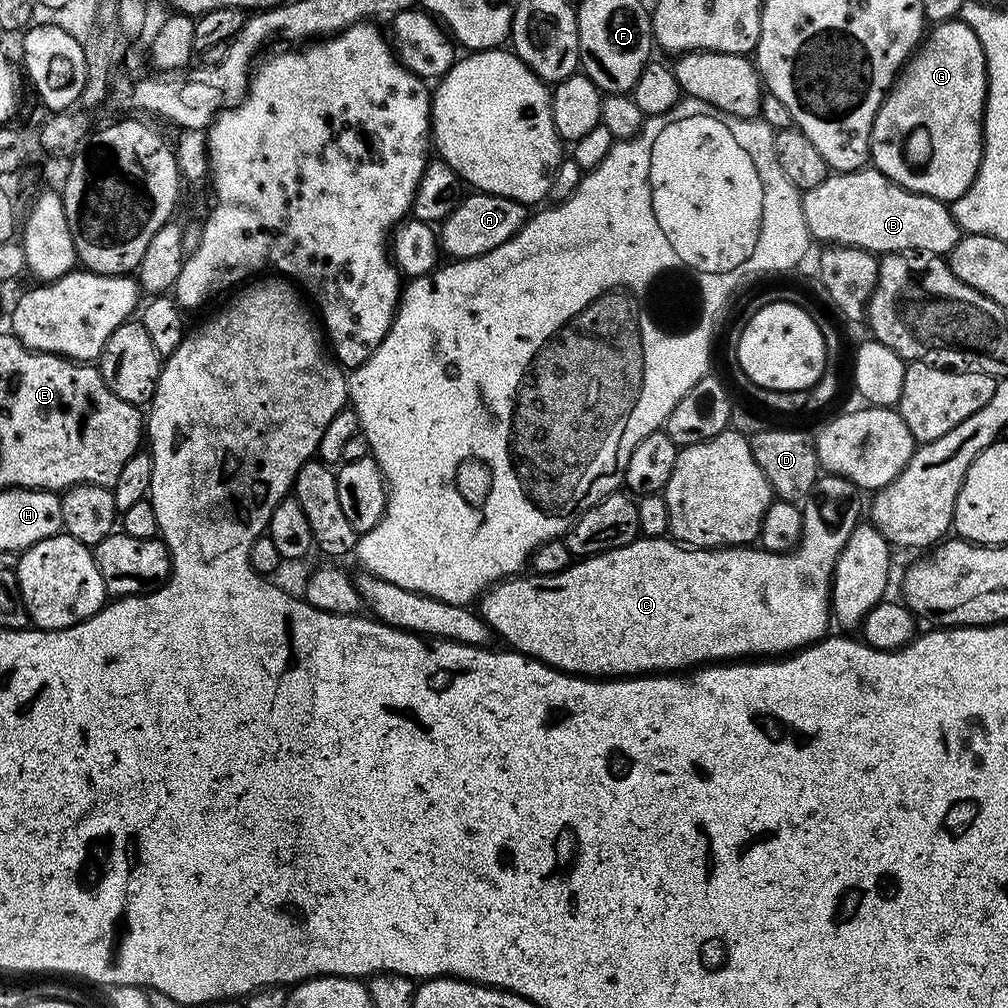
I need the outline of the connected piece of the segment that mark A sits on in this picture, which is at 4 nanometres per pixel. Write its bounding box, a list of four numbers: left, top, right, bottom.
[438,191,529,260]

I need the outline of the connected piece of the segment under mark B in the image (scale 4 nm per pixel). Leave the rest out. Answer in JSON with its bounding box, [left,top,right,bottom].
[802,166,962,254]

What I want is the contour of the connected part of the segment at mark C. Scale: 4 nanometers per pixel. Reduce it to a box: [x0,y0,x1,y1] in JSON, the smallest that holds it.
[478,474,861,678]

